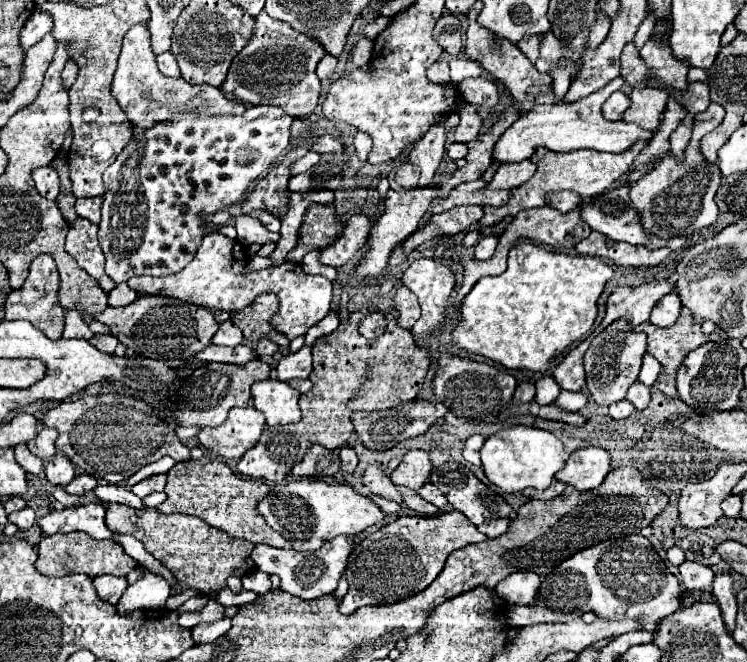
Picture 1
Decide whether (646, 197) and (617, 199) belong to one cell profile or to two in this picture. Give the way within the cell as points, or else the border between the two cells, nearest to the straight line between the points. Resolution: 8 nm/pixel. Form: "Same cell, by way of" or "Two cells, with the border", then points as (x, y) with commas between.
Two cells, with the border (629, 189), (631, 203), (641, 214), (644, 230), (665, 239), (675, 236), (689, 237)

